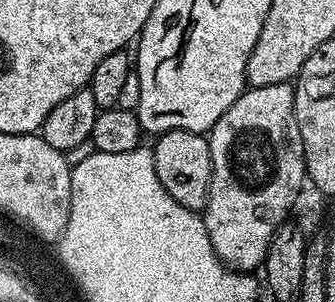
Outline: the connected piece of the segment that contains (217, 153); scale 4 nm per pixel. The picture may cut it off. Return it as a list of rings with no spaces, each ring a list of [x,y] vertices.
[[[278,83],[277,85],[265,85],[264,87],[247,87],[243,95],[237,97],[237,101],[233,101],[233,105],[229,105],[229,109],[225,109],[225,113],[221,113],[221,121],[217,121],[217,125],[211,127],[207,140],[209,141],[209,157],[211,158],[211,180],[209,181],[207,205],[201,212],[201,218],[205,229],[209,233],[209,241],[213,243],[213,249],[217,253],[217,257],[226,267],[230,267],[232,271],[254,272],[256,269],[262,268],[269,249],[269,241],[273,241],[273,233],[288,218],[294,205],[294,197],[305,184],[307,166],[303,160],[301,133],[297,129],[294,86],[291,83]]]

